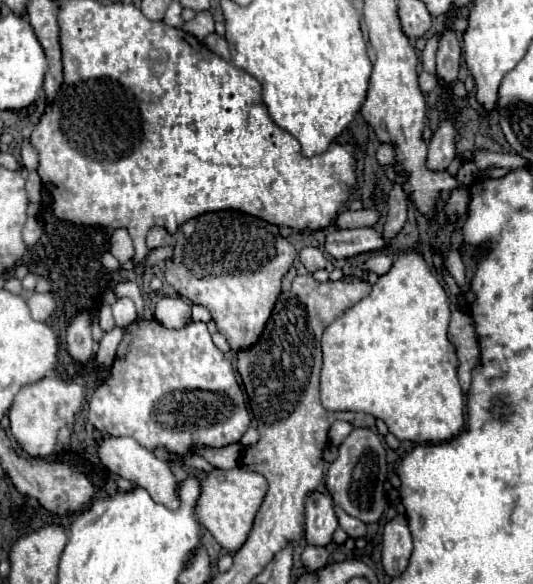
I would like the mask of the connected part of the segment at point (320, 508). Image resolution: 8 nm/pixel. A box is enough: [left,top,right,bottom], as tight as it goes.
[306,492,338,546]

